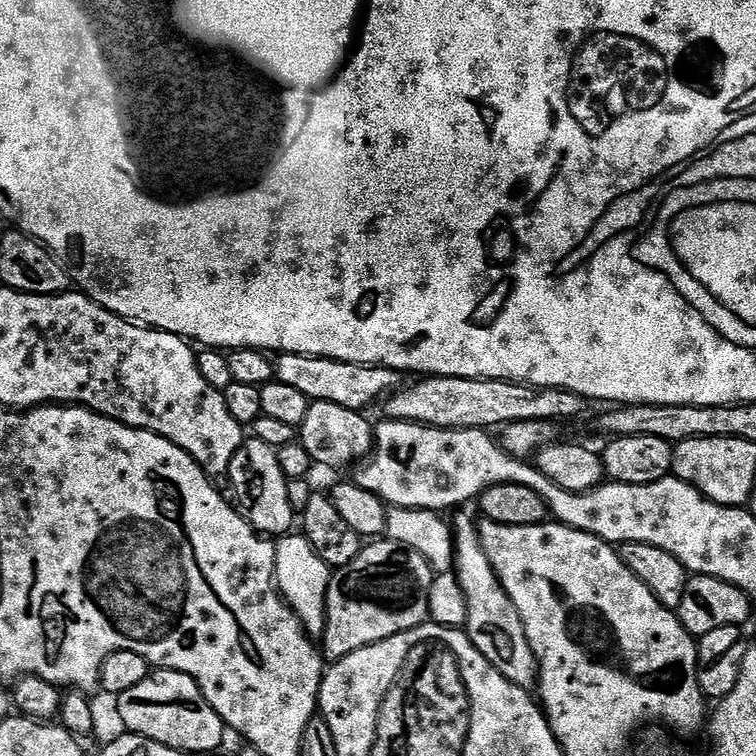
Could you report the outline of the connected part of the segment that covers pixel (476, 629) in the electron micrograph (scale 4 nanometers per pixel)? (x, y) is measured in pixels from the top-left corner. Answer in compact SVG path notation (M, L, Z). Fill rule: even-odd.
M468 516L454 520L454 539L456 541L456 562L454 571L468 600L468 617L464 628L470 642L510 682L531 689L537 683L536 659L534 658L522 618L514 602L506 594L502 582L496 577L496 571L490 566L490 558L480 545L480 533L477 521Z

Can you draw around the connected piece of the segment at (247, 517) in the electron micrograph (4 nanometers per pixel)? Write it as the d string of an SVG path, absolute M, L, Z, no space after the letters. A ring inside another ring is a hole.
M255 438L245 439L234 454L226 476L227 479L232 479L231 499L236 511L255 532L268 538L279 538L293 531L294 513L287 494L289 479L282 474L282 468L278 466L276 449Z

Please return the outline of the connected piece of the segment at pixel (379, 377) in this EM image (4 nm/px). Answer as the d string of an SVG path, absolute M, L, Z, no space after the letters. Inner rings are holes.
M285 352L274 360L274 376L279 383L302 390L309 401L338 402L355 412L368 410L377 400L383 401L389 392L401 387L402 376L395 368L381 368L378 364L351 364L327 360L321 356L299 356Z

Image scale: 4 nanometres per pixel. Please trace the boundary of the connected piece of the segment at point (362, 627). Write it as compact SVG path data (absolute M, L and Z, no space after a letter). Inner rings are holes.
M376 538L365 543L354 562L345 568L335 569L332 573L326 594L326 626L322 637L322 655L325 661L341 660L346 658L346 654L354 654L354 650L362 650L362 646L394 638L394 634L402 634L425 623L429 619L428 591L433 579L434 573L426 558L422 558L422 554L413 548L407 548L391 538Z

